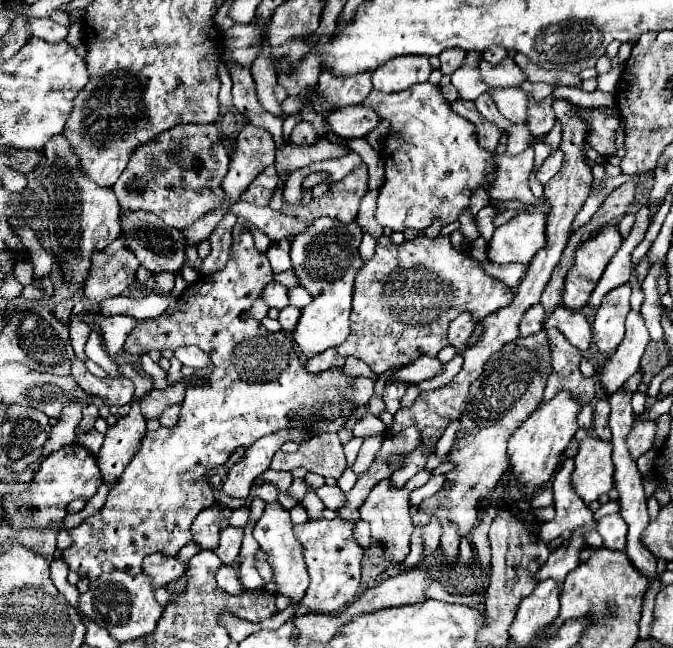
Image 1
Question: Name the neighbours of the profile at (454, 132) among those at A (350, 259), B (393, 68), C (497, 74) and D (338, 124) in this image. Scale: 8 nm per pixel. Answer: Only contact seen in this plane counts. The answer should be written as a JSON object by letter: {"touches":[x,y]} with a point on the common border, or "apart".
{"A":"apart","B":{"touches":[399,91]},"C":"apart","D":{"touches":[372,109]}}

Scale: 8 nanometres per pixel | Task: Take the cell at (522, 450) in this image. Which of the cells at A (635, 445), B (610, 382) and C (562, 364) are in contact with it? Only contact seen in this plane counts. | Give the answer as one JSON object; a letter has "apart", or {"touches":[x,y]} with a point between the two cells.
{"A":"apart","B":"apart","C":{"touches":[568,392]}}

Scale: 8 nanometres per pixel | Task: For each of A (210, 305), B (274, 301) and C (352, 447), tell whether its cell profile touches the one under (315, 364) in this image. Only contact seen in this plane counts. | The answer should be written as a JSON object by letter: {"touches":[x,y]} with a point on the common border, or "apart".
{"A":{"touches":[322,371]},"B":"apart","C":"apart"}

